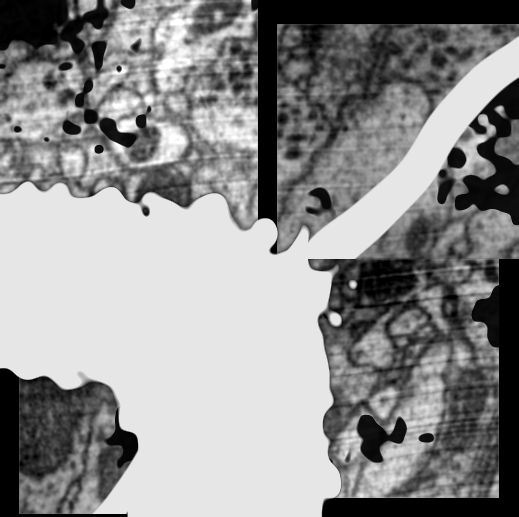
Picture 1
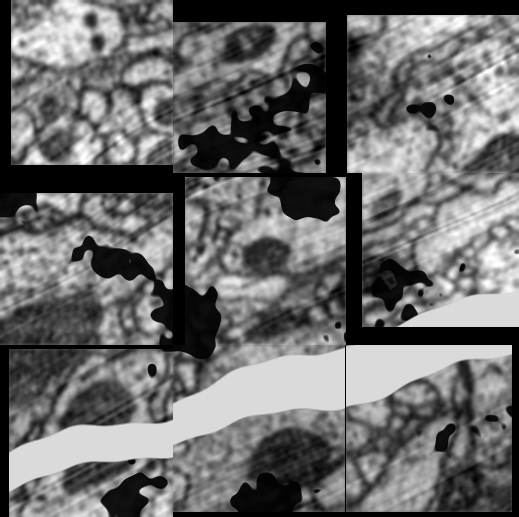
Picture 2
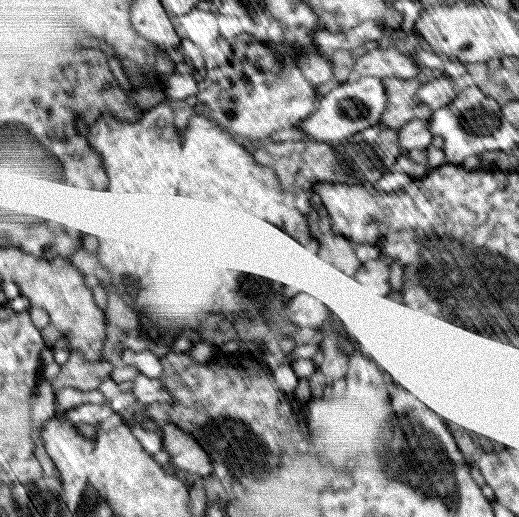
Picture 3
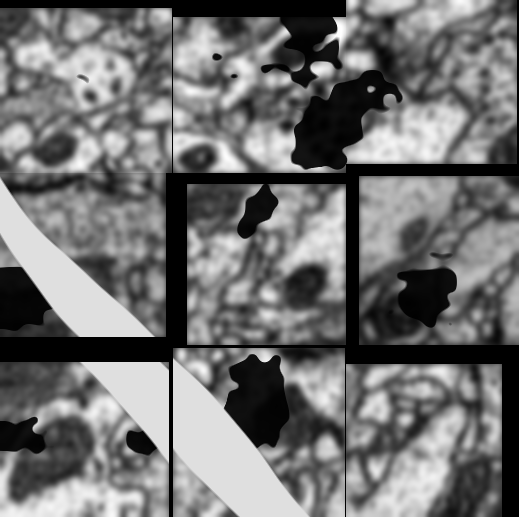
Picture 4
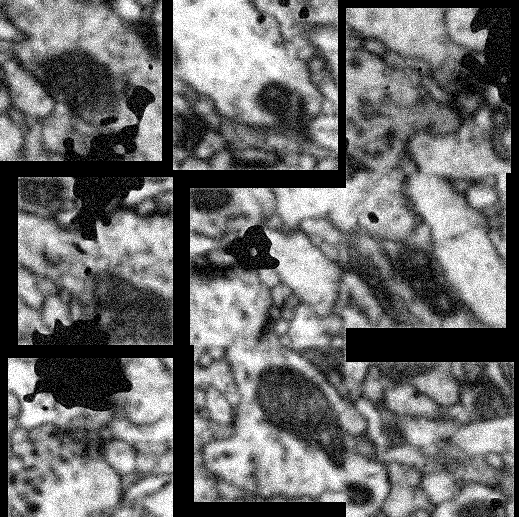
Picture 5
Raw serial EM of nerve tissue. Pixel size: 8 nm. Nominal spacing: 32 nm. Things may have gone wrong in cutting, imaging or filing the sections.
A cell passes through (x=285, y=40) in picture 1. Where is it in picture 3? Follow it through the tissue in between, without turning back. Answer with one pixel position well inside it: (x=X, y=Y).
(x=194, y=55)

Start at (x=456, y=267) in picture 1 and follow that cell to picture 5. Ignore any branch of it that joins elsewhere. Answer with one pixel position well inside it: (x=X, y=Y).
(x=308, y=333)

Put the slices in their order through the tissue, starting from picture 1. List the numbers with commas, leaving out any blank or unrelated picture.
1, 2, 4, 3, 5

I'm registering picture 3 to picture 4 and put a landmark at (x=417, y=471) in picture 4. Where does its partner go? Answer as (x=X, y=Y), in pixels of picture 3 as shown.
(x=108, y=449)

